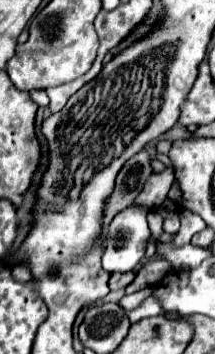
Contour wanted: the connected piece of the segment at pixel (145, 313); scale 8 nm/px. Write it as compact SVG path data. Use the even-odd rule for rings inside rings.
M149 297L137 309L129 311L129 319L131 319L131 323L135 323L143 317L153 317L153 315L159 315L159 313L161 313L161 303L157 303L157 299Z

